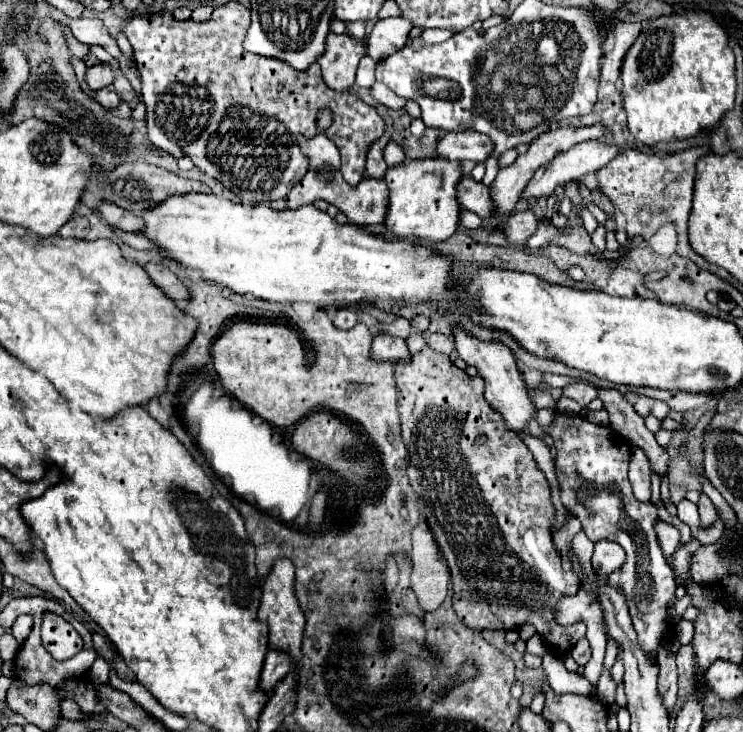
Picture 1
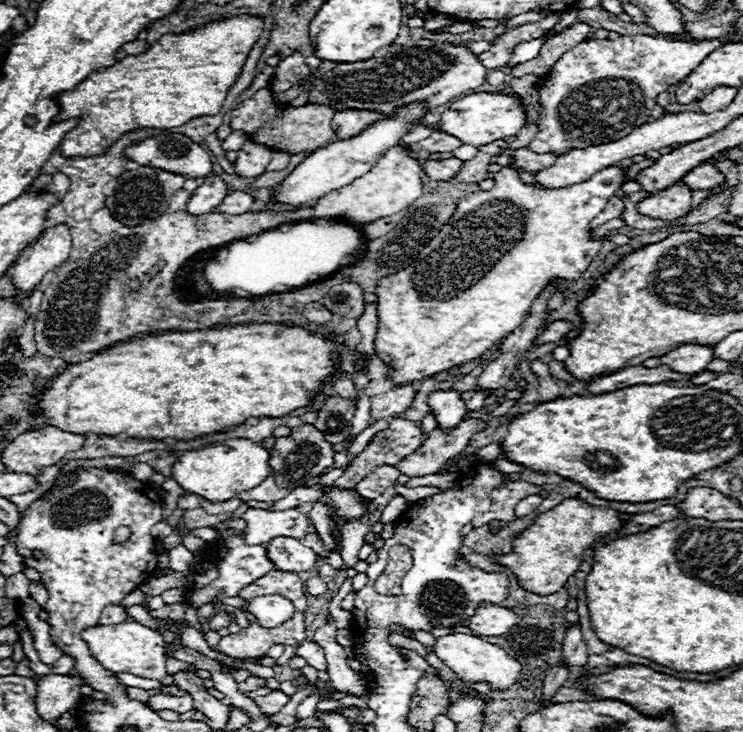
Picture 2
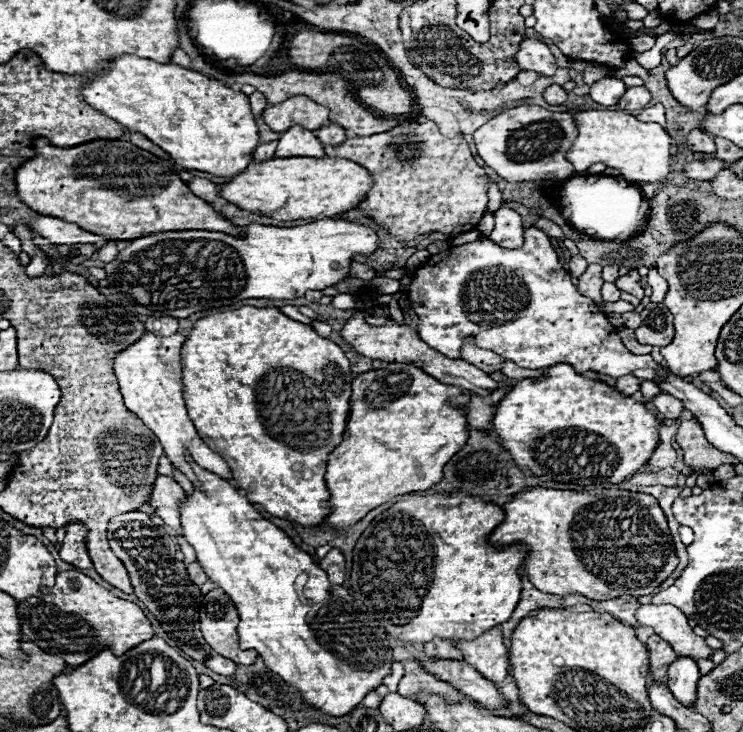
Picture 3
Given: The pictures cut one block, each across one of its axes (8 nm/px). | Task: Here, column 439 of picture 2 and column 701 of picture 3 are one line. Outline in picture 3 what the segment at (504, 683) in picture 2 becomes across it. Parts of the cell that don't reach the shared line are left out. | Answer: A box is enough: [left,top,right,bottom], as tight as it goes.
[636,604,710,658]

